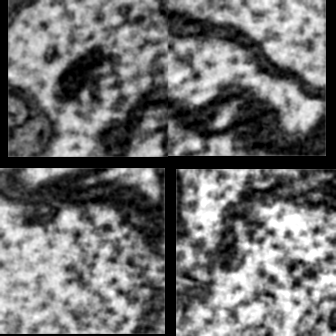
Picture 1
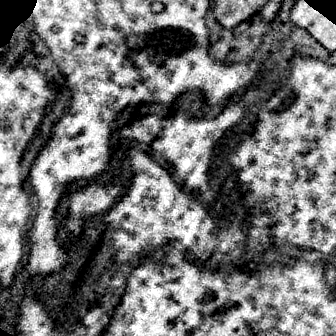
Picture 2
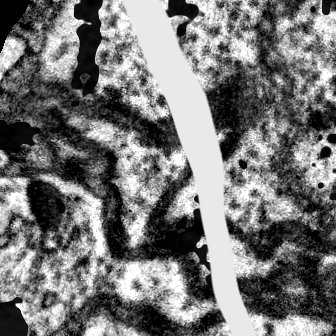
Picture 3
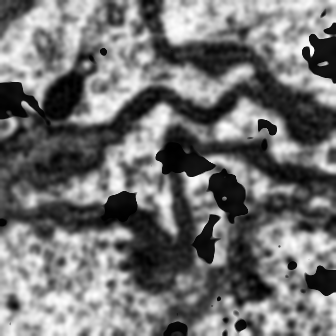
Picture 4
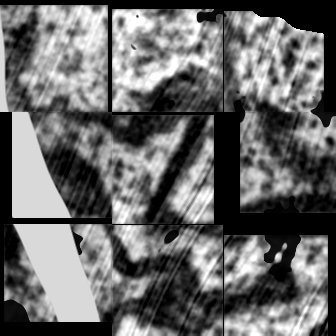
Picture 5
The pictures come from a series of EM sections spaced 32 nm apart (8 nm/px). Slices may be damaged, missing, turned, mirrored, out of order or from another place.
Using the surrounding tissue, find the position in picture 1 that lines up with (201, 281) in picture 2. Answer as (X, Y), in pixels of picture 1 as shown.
(246, 262)

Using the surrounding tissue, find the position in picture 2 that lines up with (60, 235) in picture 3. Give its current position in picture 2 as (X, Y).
(138, 52)

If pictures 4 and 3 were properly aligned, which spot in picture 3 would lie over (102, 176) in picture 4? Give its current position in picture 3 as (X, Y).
(116, 152)

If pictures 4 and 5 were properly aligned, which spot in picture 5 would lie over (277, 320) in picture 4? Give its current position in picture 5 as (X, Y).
(286, 86)

